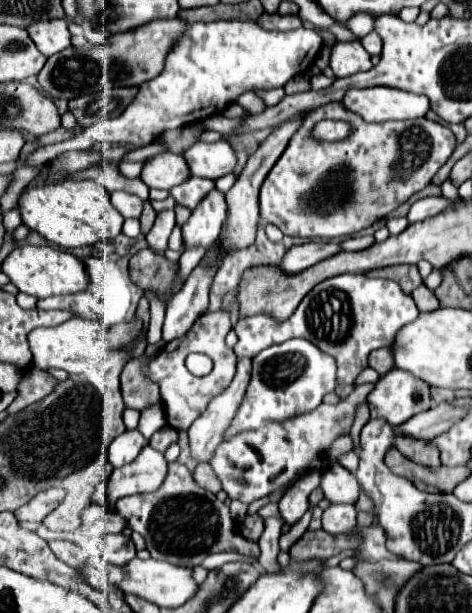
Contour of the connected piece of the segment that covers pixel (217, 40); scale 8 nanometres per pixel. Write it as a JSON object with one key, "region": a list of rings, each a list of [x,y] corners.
{"region":[[[219,20],[187,26],[185,38],[167,56],[165,68],[153,80],[143,82],[135,102],[119,118],[103,120],[83,130],[83,150],[95,144],[131,144],[143,148],[169,130],[201,122],[221,114],[235,98],[253,88],[281,88],[293,76],[305,72],[321,50],[323,38],[315,30],[297,28],[291,32],[269,32],[255,22]]]}

